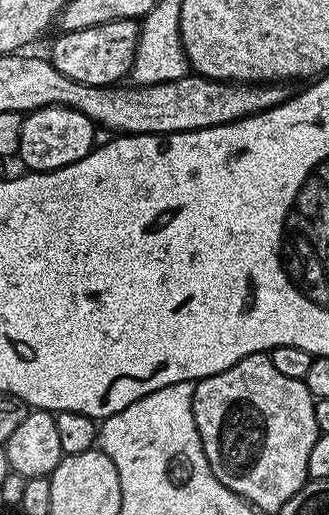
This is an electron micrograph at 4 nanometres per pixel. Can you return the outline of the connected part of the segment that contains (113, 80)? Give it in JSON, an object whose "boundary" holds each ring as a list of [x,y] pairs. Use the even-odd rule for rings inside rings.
{"boundary":[[[112,20],[108,24],[96,24],[96,28],[67,30],[59,33],[54,47],[48,51],[50,63],[64,76],[80,80],[80,84],[113,86],[127,77],[134,63],[138,47],[139,23],[135,20]]]}

